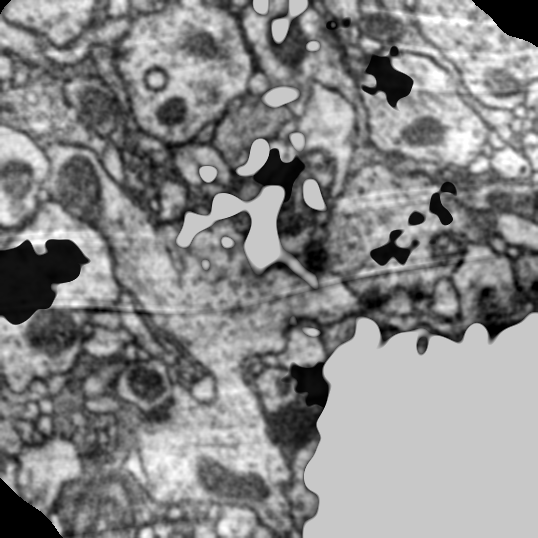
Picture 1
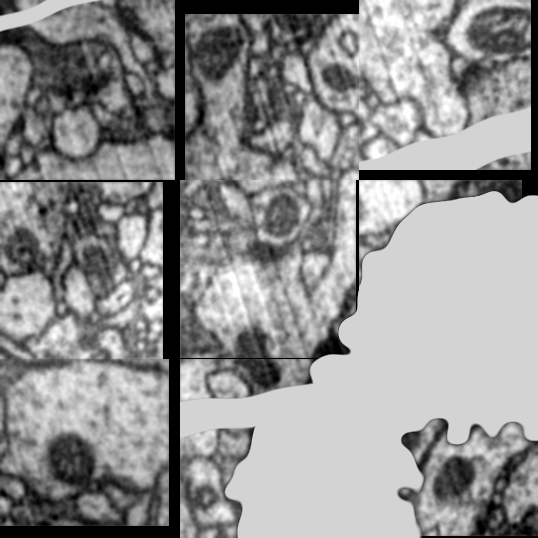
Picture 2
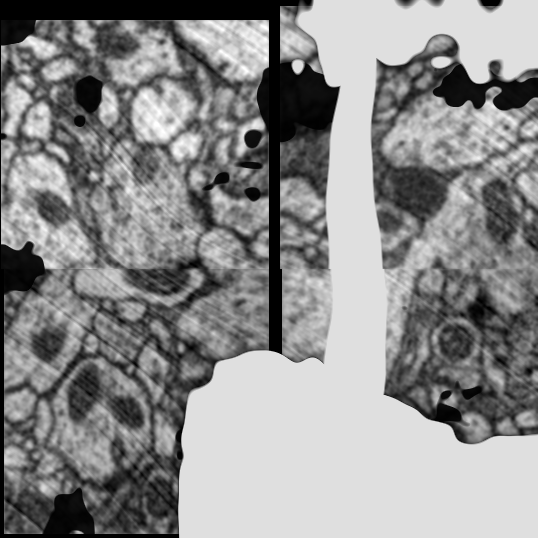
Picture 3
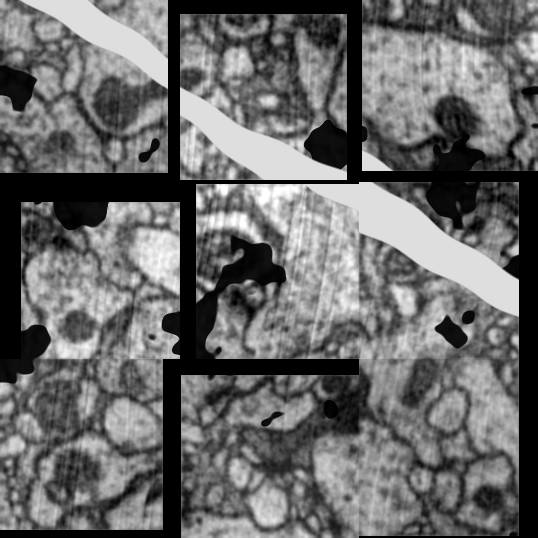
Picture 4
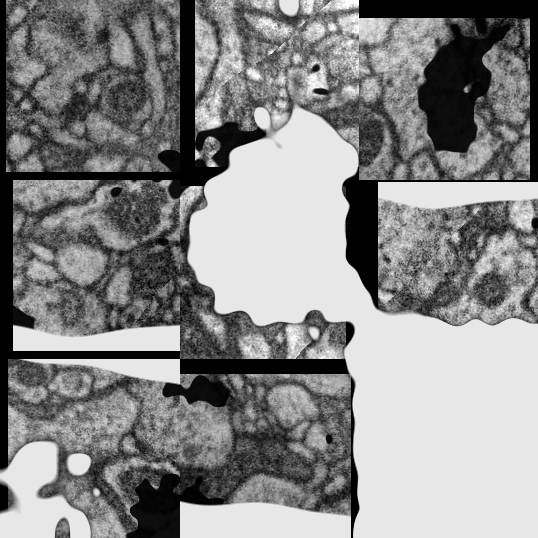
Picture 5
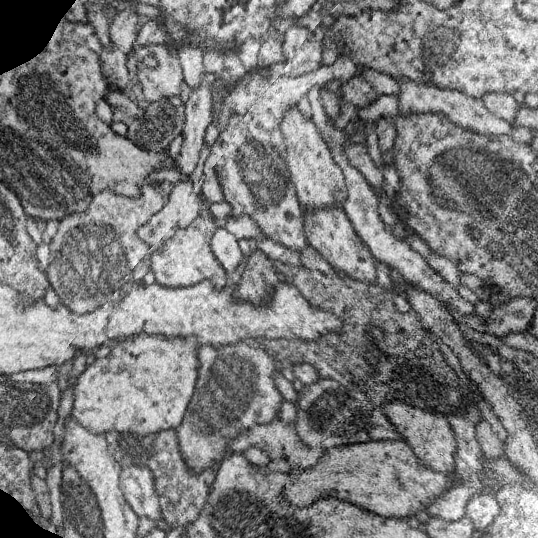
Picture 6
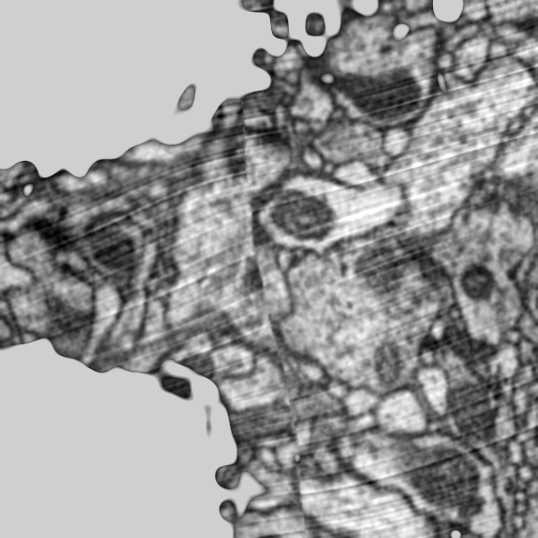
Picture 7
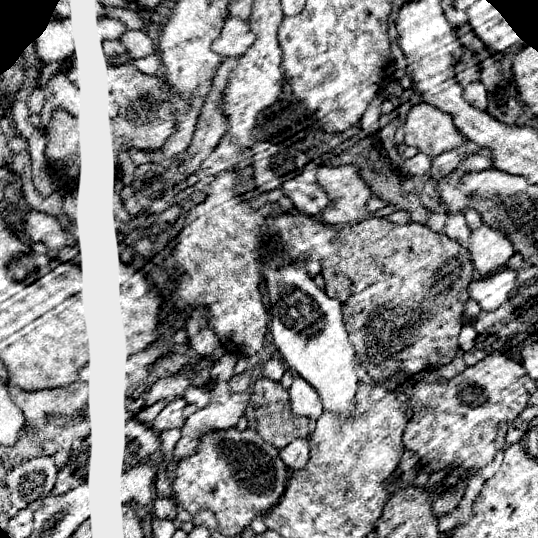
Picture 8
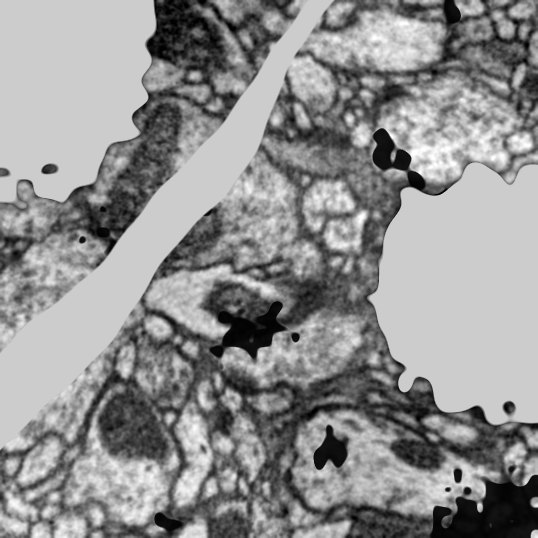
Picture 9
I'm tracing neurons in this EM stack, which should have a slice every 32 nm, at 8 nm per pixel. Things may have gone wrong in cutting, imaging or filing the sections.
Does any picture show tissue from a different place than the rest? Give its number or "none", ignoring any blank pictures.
6

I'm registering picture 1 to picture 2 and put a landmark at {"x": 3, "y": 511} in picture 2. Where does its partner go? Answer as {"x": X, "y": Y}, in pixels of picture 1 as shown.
{"x": 49, "y": 413}

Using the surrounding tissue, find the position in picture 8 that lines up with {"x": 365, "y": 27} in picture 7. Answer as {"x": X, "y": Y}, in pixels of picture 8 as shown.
{"x": 187, "y": 491}

